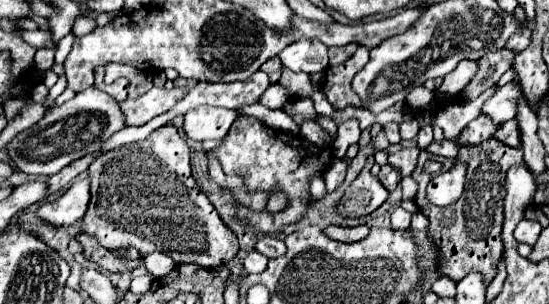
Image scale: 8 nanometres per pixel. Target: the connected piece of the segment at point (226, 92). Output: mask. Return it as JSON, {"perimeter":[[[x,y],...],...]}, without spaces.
{"perimeter":[[[265,71],[253,73],[245,81],[233,83],[197,83],[185,99],[181,99],[171,111],[171,119],[177,115],[185,115],[189,109],[201,105],[215,105],[225,109],[237,109],[243,105],[251,105],[259,99],[259,95],[269,87],[269,77]]]}

